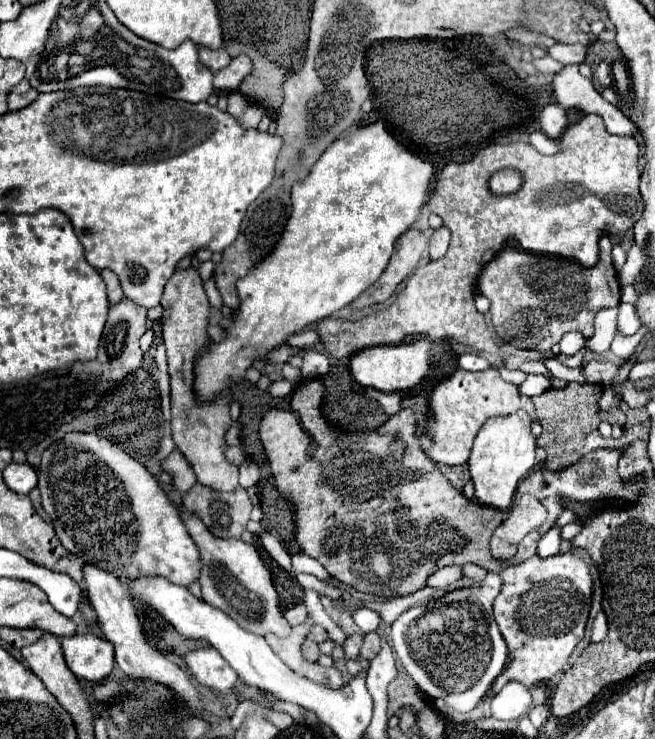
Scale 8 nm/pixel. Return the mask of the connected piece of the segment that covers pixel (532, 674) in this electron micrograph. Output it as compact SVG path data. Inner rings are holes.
M574 553L548 559L534 555L524 563L506 567L500 577L504 583L502 593L494 599L494 617L508 645L508 665L496 677L492 685L494 693L510 681L532 687L538 681L548 681L562 673L574 647L584 637L592 597L588 567ZM572 597L576 597L578 605L572 605Z

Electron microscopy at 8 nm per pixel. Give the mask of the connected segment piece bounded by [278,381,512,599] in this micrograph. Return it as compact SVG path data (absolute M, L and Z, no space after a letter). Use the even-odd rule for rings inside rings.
M306 381L292 397L292 411L302 419L302 427L308 429L316 449L298 471L284 475L284 487L278 485L278 491L296 507L296 541L306 555L320 561L334 579L356 591L390 599L424 589L426 579L446 565L474 563L492 573L504 569L506 563L494 561L490 555L490 537L512 509L500 511L472 503L454 489L438 467L426 459L418 443L412 409L402 409L376 431L340 433L320 413L322 395L324 385L320 381Z

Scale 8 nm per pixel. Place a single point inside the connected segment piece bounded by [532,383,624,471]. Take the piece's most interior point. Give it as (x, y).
(567, 416)

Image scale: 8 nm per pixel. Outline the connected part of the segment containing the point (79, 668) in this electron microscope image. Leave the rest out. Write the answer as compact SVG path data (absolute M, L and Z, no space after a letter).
M78 633L72 637L62 637L60 643L66 665L78 679L102 681L112 673L114 647L108 639L94 633Z

